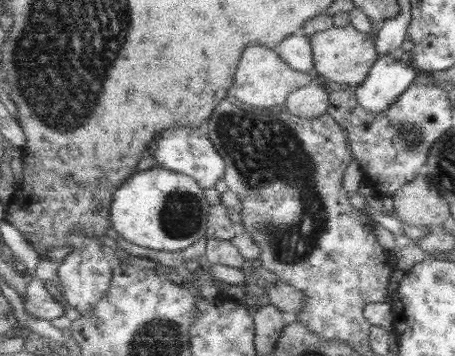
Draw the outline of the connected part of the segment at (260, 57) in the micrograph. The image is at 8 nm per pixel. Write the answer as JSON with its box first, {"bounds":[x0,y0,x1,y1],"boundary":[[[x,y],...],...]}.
{"bounds":[235,46,316,108],"boundary":[[[249,46],[241,60],[241,66],[237,74],[237,84],[235,84],[235,96],[247,105],[257,106],[257,108],[271,108],[279,106],[285,108],[289,96],[304,86],[309,86],[316,81],[313,73],[306,73],[295,70],[279,54],[277,49],[267,46]]]}

